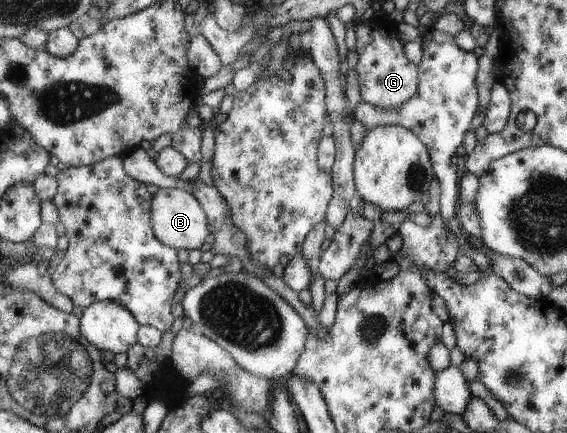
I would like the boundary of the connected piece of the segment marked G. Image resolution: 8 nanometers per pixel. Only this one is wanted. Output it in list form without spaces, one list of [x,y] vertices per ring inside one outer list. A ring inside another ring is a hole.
[[[387,17],[359,21],[355,24],[355,51],[358,55],[354,72],[357,74],[358,88],[363,102],[380,108],[398,108],[409,100],[418,87],[418,71],[401,51],[401,41],[397,37],[396,24]]]

